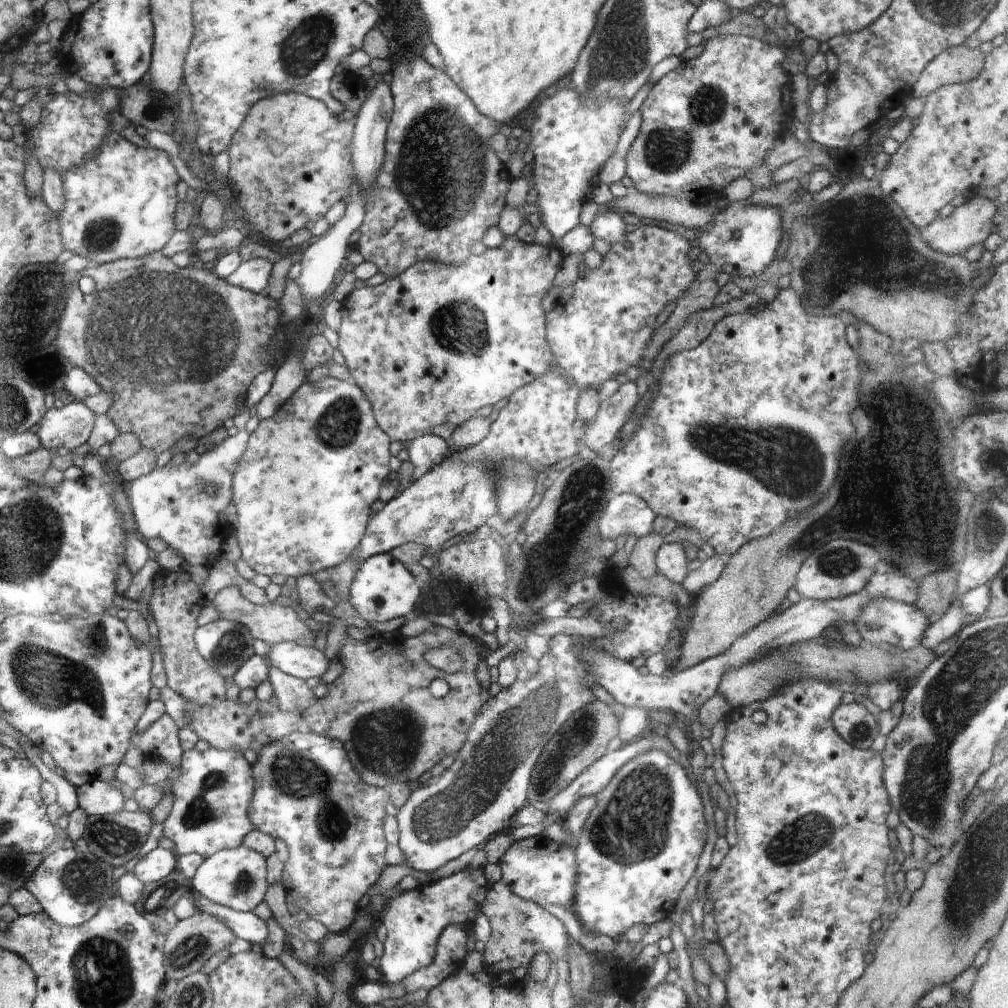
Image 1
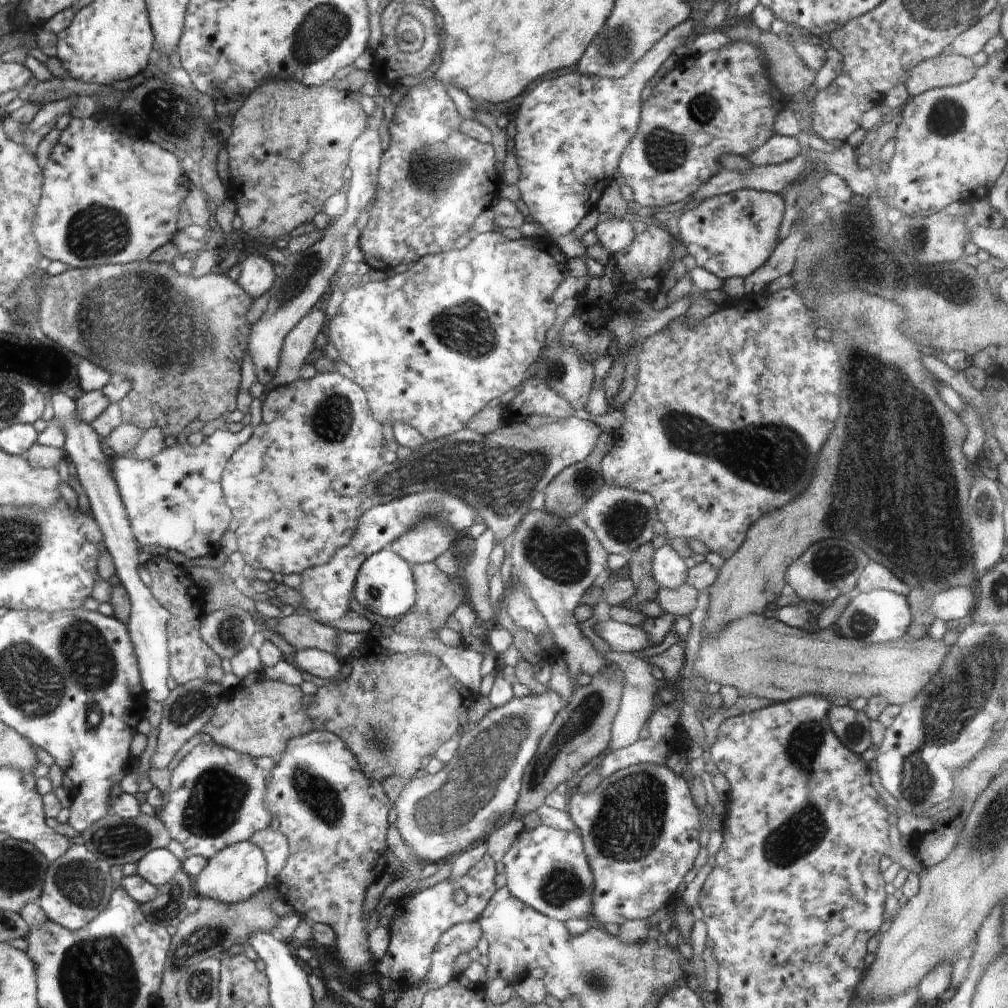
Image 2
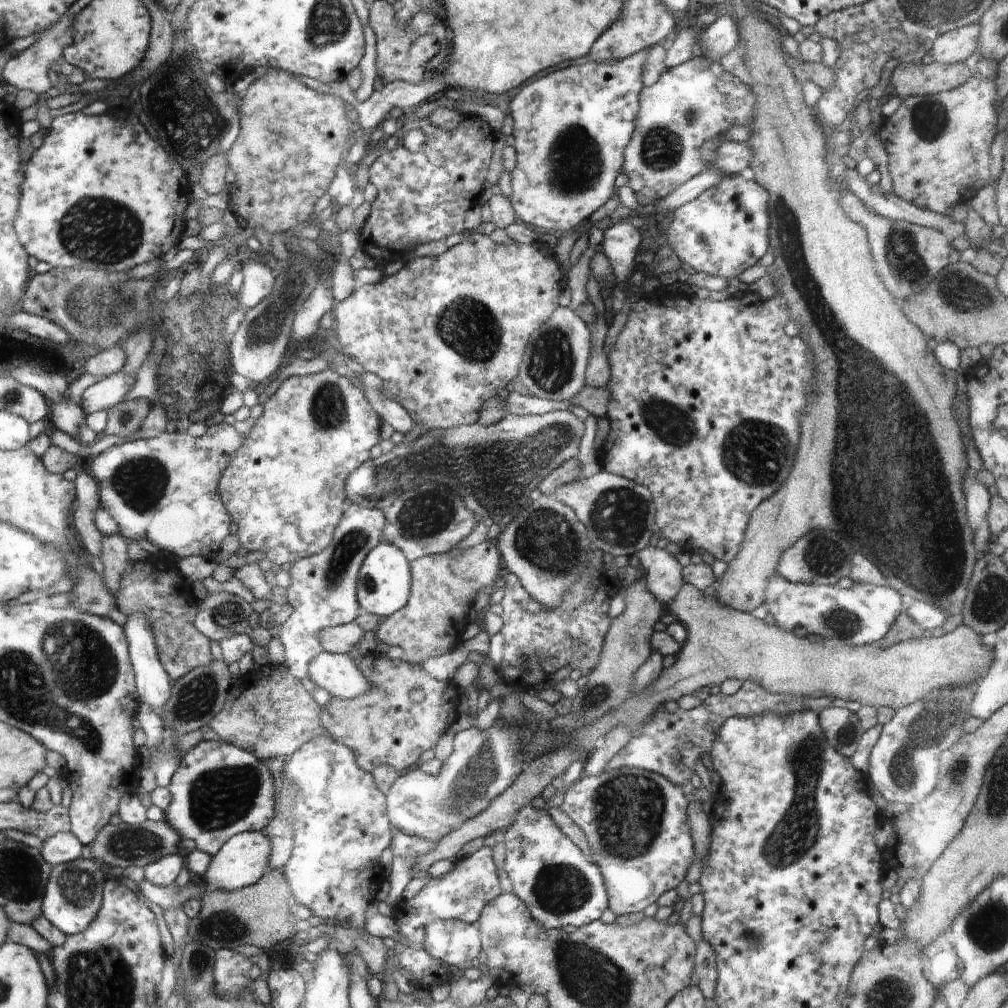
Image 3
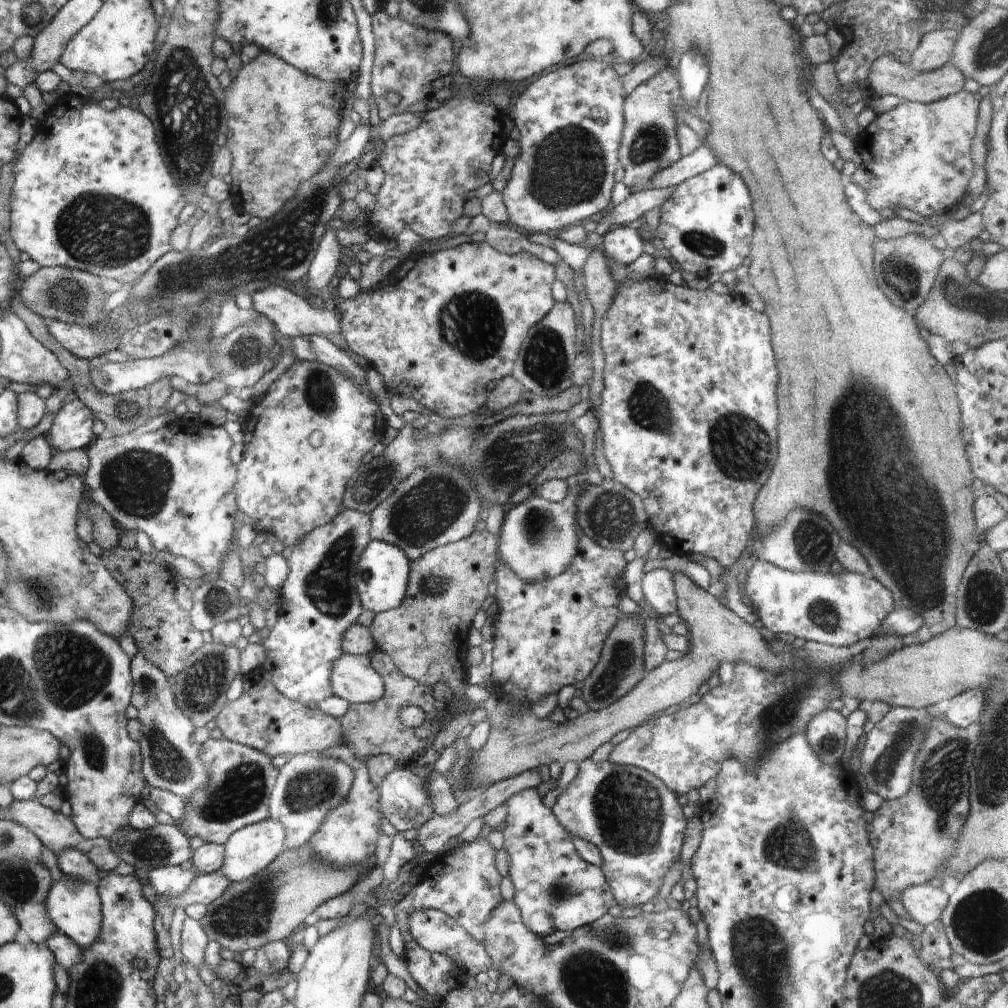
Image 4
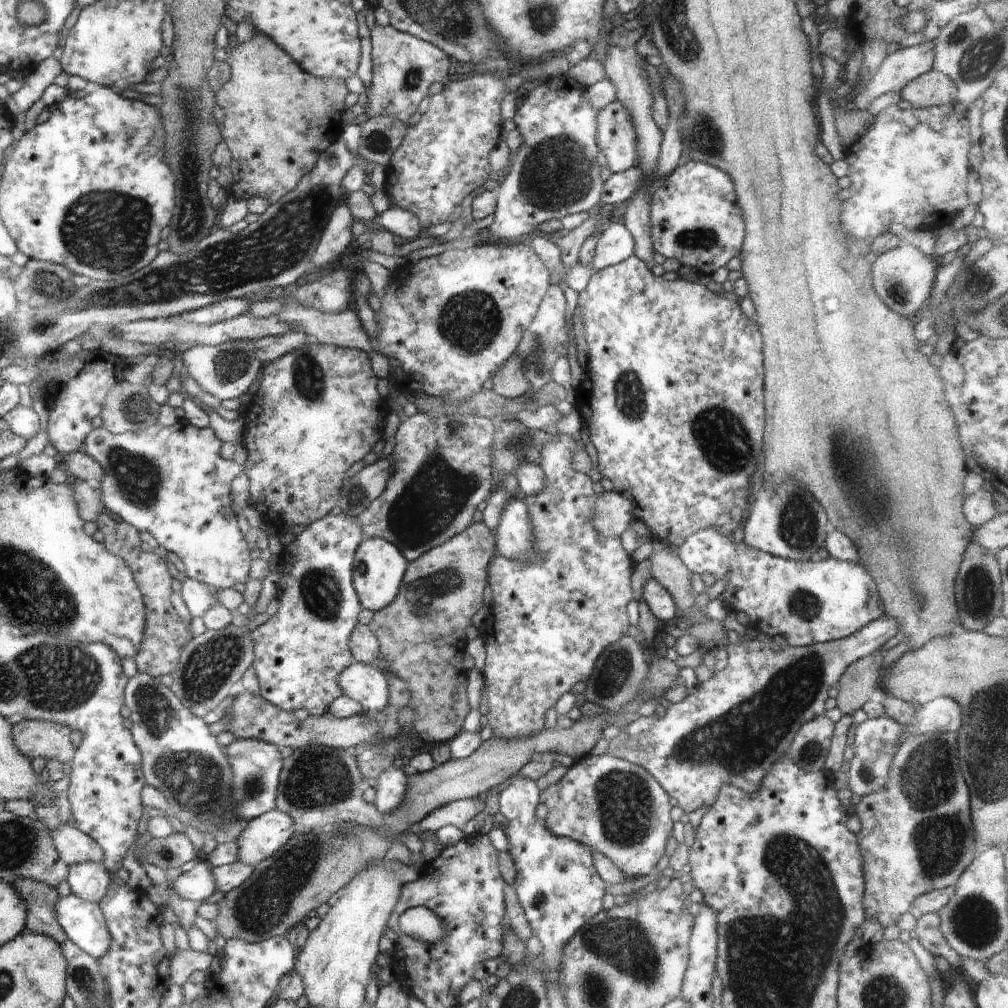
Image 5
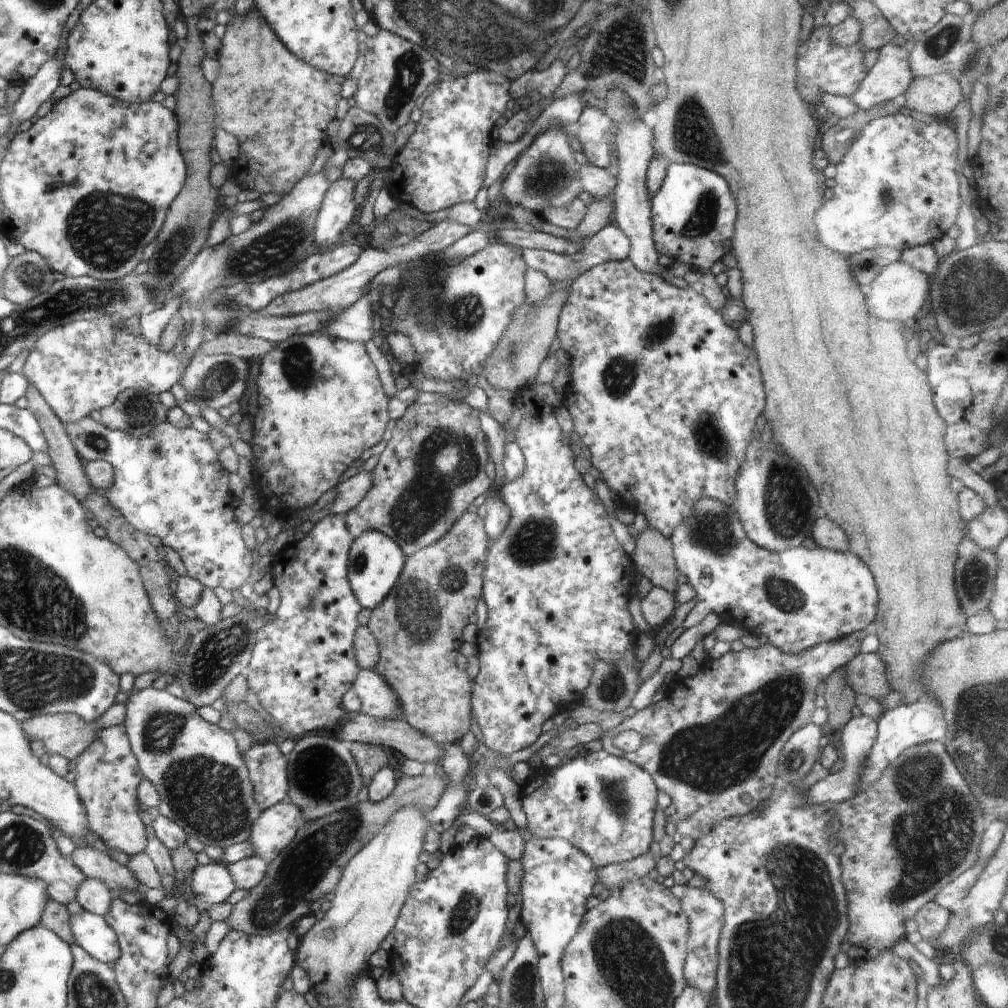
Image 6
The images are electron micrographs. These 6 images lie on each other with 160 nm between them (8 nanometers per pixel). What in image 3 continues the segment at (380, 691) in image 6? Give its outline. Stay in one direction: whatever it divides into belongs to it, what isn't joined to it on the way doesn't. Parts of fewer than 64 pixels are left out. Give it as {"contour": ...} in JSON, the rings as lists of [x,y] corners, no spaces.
{"contour":[[[320,651],[309,662],[308,674],[309,679],[318,687],[325,688],[331,697],[353,699],[369,689],[369,681],[347,654]]]}

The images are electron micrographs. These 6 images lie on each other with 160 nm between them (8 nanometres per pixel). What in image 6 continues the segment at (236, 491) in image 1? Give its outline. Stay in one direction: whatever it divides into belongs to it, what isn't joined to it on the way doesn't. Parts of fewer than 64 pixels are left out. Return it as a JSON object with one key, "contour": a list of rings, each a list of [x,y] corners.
{"contour":[[[320,332],[312,333],[311,335],[292,335],[286,340],[280,341],[274,345],[274,348],[267,352],[259,367],[259,377],[256,380],[258,386],[258,410],[253,416],[253,436],[252,440],[248,443],[250,445],[252,455],[250,459],[253,466],[253,474],[256,476],[264,476],[264,500],[266,506],[272,513],[276,513],[280,508],[288,510],[300,511],[306,507],[311,508],[312,505],[331,488],[335,488],[341,482],[340,476],[350,467],[354,460],[358,460],[364,450],[372,448],[382,440],[382,435],[386,430],[386,424],[389,421],[388,415],[388,402],[389,400],[382,391],[382,383],[378,378],[378,373],[372,359],[367,353],[364,344],[354,341],[347,341],[344,339],[332,338],[320,334]]]}

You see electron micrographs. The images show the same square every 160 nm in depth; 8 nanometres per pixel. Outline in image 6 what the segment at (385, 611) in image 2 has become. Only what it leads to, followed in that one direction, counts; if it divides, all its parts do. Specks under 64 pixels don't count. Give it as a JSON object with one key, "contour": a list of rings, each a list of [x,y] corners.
{"contour":[[[370,529],[355,538],[349,550],[347,577],[352,592],[363,609],[372,610],[383,603],[398,580],[405,559],[398,544],[383,532]]]}

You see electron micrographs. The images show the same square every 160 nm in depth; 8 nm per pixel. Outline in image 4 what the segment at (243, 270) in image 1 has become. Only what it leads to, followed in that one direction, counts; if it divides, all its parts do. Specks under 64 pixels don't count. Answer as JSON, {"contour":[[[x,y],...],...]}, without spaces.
{"contour":[[[276,284],[266,285],[266,288],[251,293],[252,310],[270,317],[282,336],[294,339],[295,337],[318,335],[327,337],[331,332],[339,332],[340,321],[336,311],[328,311],[311,299],[292,293],[283,286]]]}

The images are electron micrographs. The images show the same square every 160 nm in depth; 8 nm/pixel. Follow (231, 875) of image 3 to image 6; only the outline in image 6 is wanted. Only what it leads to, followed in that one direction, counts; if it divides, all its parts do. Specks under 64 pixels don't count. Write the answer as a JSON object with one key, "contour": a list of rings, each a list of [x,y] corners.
{"contour":[[[286,800],[262,811],[249,836],[254,855],[267,863],[274,860],[292,842],[304,822],[301,810]]]}

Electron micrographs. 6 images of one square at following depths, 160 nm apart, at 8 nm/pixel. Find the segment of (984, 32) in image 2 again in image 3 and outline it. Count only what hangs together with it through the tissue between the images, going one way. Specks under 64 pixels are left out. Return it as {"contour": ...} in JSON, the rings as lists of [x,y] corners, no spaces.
{"contour":[[[980,22],[941,34],[932,45],[930,54],[942,64],[964,63],[979,48]]]}

